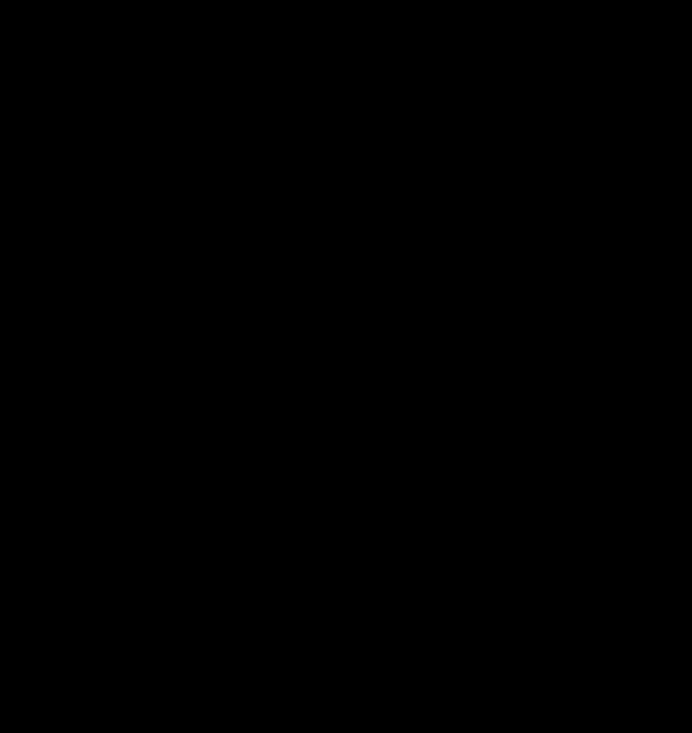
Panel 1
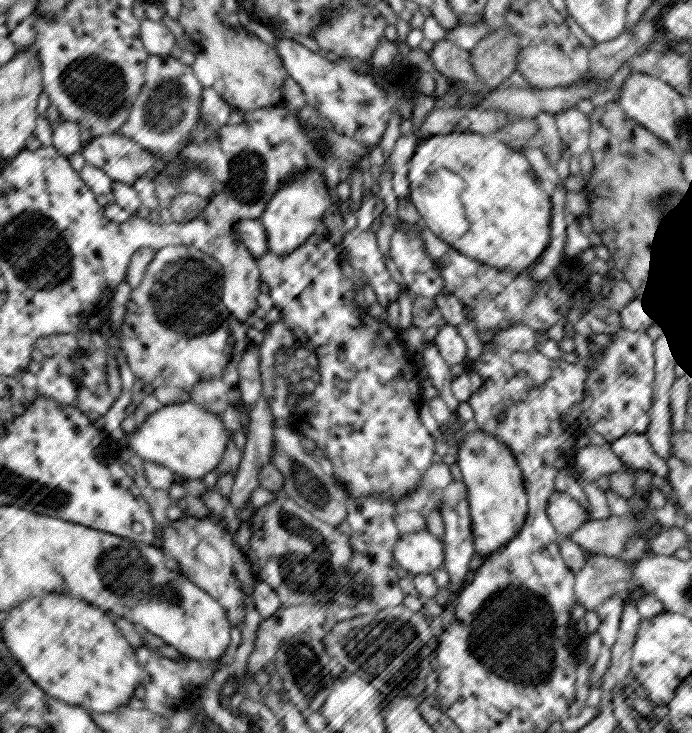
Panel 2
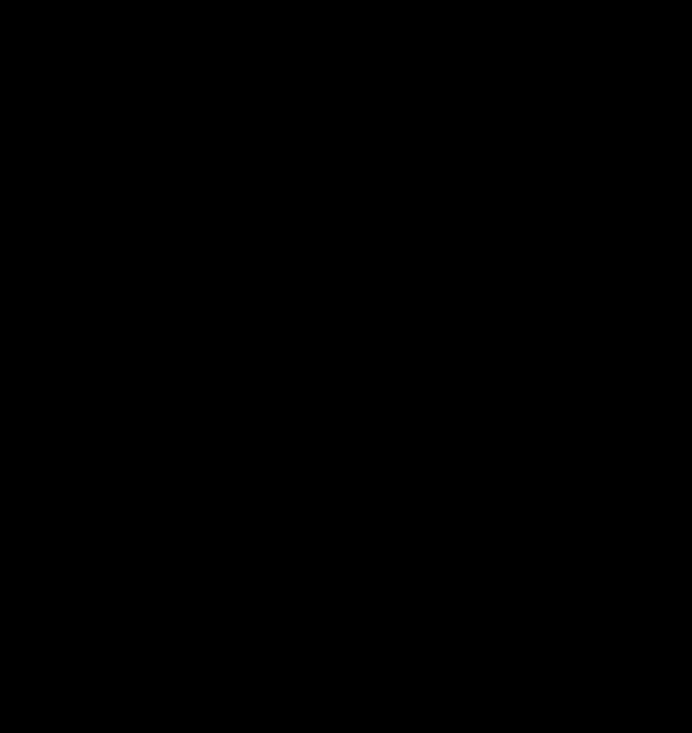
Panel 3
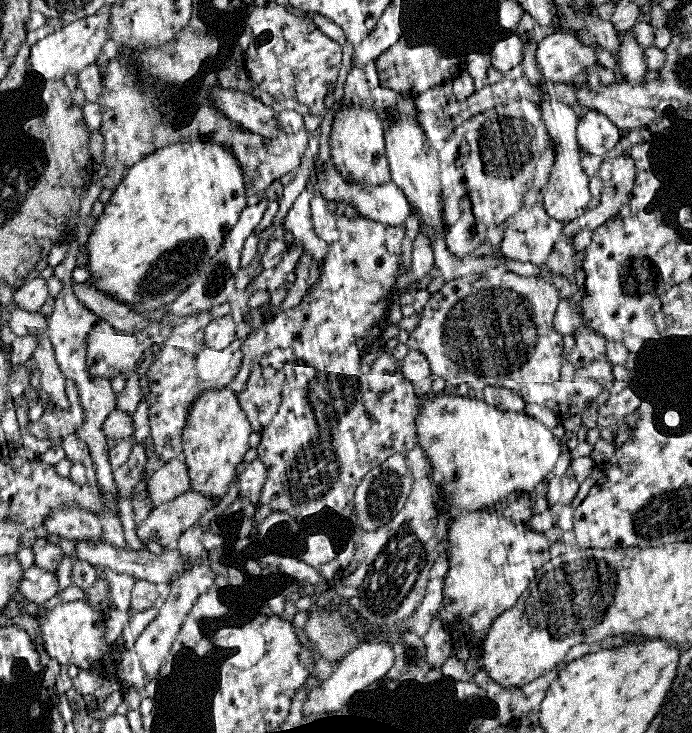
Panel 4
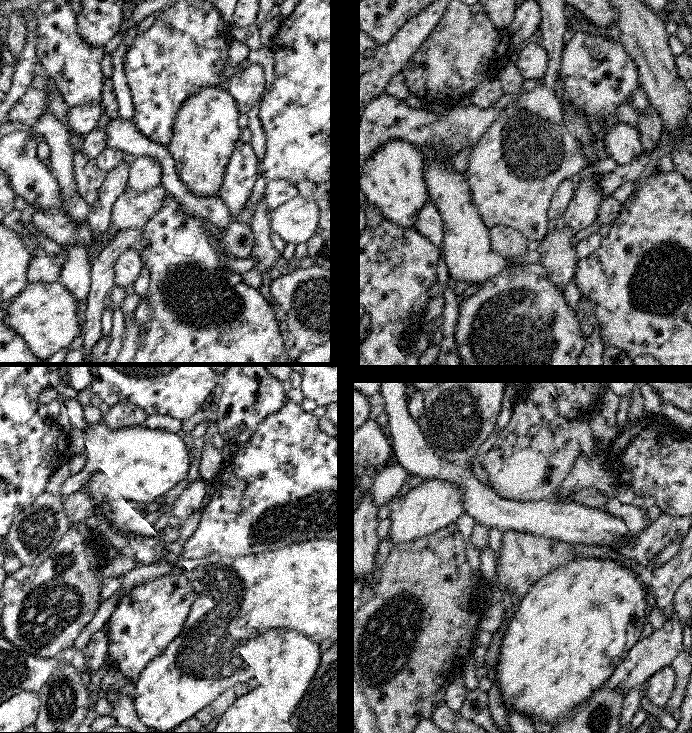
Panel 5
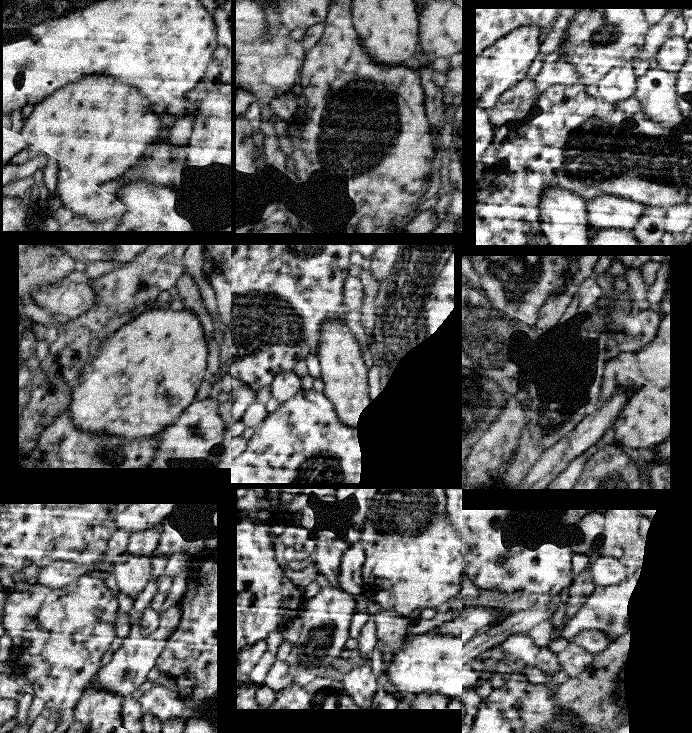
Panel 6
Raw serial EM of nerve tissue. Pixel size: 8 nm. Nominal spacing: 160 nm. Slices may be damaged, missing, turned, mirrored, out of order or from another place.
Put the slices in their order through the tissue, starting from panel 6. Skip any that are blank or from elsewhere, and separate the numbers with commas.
6, 2, 5, 4

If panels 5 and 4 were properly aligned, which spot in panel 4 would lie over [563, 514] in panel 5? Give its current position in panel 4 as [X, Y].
[176, 76]

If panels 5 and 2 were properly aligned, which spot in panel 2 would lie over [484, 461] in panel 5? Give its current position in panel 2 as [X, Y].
[574, 43]

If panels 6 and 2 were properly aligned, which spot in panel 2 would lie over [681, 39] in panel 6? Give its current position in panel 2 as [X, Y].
[148, 28]

